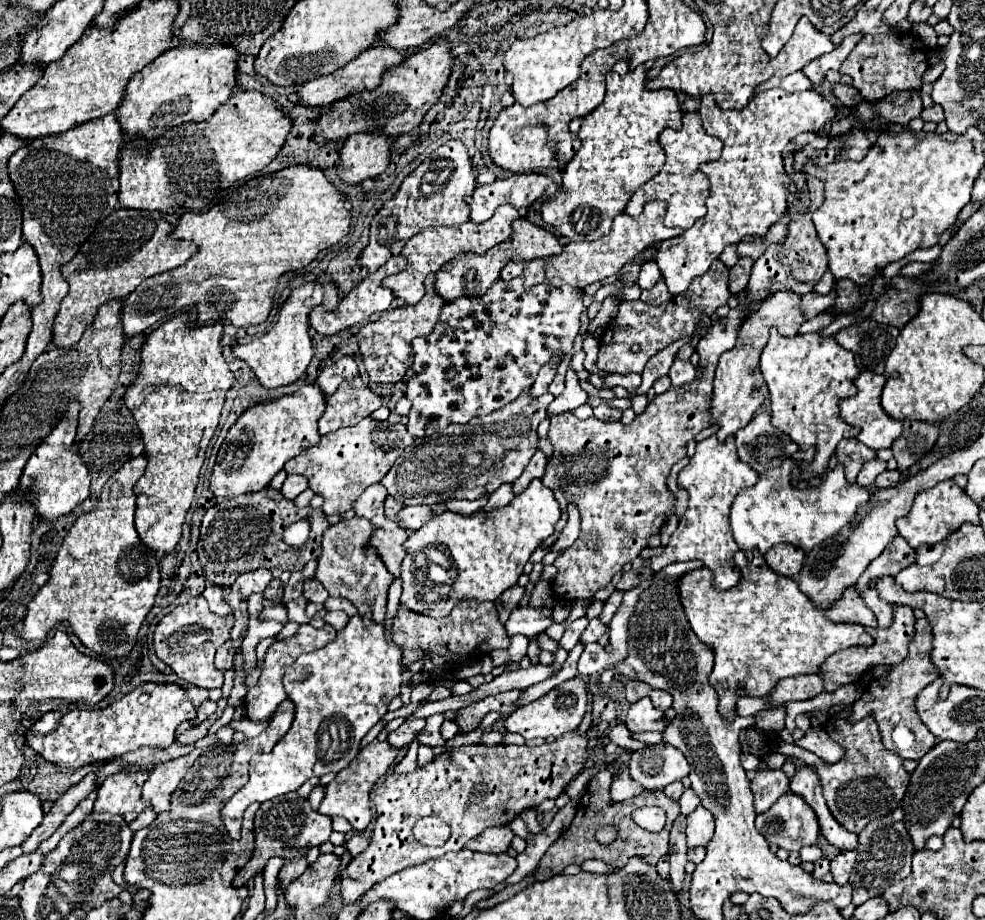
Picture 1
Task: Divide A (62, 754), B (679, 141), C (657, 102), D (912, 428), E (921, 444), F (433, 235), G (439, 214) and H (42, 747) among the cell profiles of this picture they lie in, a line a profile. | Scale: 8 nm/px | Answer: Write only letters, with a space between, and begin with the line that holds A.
A H
B
C
D E
F
G

